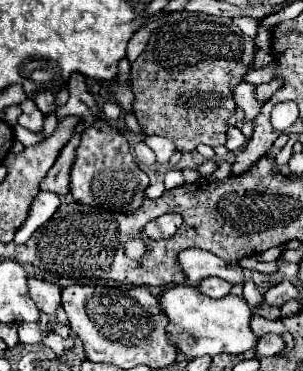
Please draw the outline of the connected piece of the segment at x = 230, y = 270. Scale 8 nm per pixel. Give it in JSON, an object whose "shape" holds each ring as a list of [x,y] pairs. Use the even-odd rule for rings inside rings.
{"shape":[[[185,249],[177,255],[177,261],[191,285],[199,285],[207,277],[221,277],[233,285],[245,281],[239,263],[225,263],[205,249]]]}

